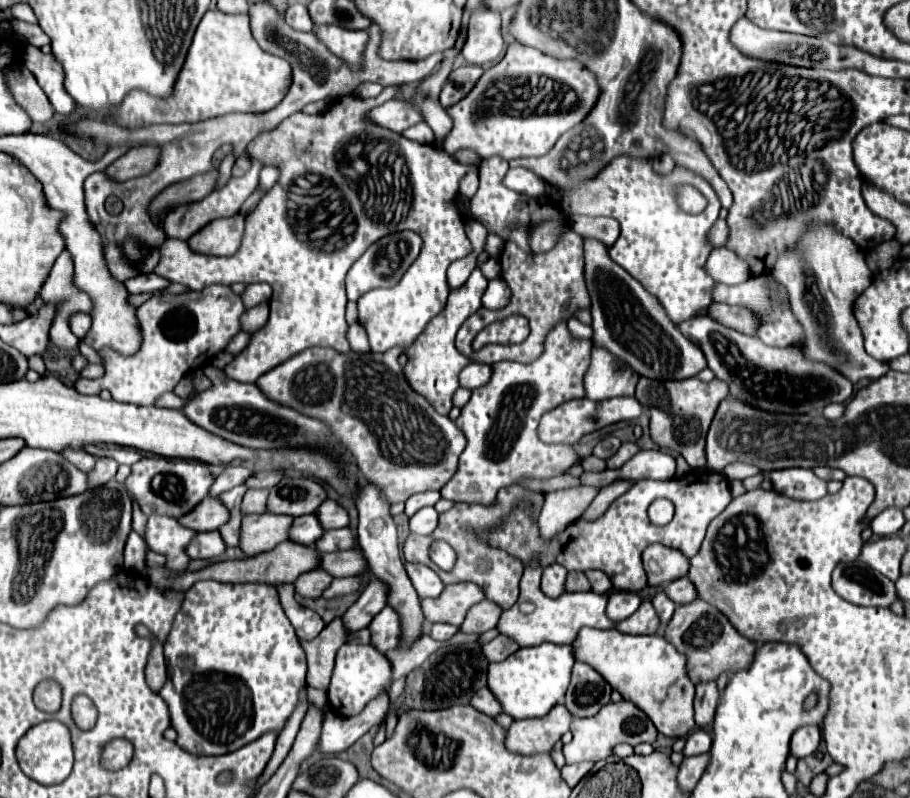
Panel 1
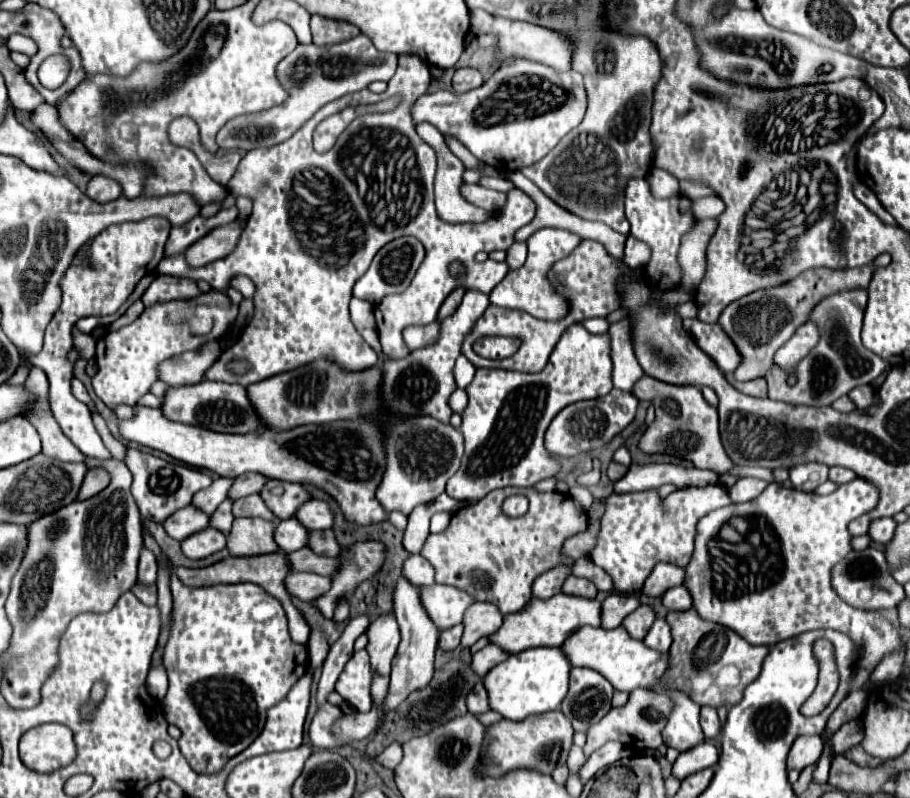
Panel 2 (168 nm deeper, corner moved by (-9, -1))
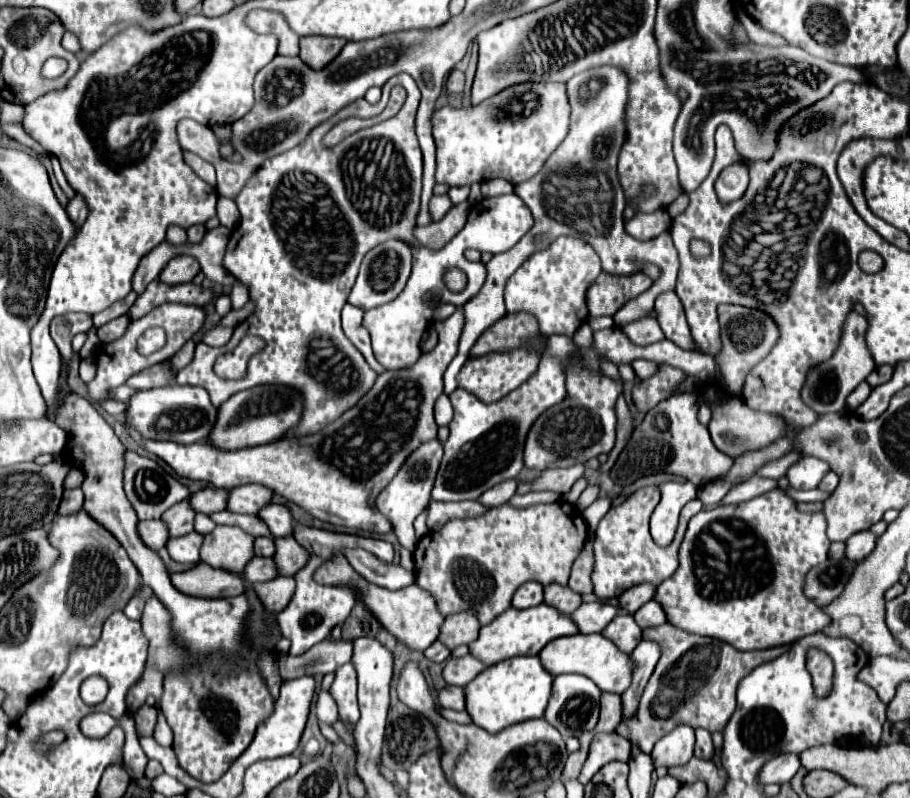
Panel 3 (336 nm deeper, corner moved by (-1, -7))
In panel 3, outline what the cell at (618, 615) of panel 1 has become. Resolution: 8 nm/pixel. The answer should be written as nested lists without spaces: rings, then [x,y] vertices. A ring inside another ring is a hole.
[[[595,601],[581,603],[581,607],[575,613],[571,613],[569,619],[577,625],[579,633],[601,633],[617,613],[617,607],[603,601]]]

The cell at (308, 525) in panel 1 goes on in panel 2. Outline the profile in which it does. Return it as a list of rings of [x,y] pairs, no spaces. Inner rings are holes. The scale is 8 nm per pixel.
[[[299,519],[281,521],[279,527],[275,529],[275,535],[277,535],[279,549],[287,551],[287,553],[293,553],[293,551],[305,547],[309,541],[309,529],[305,525],[301,525]]]

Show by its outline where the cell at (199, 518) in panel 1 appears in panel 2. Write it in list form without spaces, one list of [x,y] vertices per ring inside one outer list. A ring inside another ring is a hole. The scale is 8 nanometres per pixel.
[[[191,505],[191,507],[183,507],[183,511],[175,511],[175,515],[171,515],[171,519],[163,523],[163,527],[173,539],[183,541],[193,533],[203,531],[203,527],[209,527],[209,521],[211,517],[207,513]]]

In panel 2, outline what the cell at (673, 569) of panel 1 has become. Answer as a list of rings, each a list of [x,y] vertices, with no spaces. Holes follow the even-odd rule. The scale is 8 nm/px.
[[[657,563],[643,585],[643,593],[649,597],[661,597],[667,589],[681,585],[685,579],[685,569],[675,563]]]

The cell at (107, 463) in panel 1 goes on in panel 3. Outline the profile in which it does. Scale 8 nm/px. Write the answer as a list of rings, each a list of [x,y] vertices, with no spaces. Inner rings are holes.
[[[71,489],[63,493],[61,505],[59,505],[59,515],[73,515],[79,513],[79,509],[83,507],[83,491],[81,489]]]

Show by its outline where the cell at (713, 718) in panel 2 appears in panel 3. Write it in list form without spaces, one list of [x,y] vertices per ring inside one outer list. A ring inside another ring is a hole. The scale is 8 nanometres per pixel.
[[[697,729],[695,735],[697,735],[695,757],[699,757],[699,759],[713,759],[715,747],[713,747],[713,741],[711,741],[711,733],[705,731],[705,729]]]

